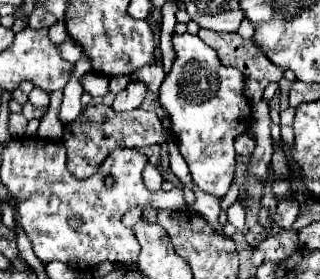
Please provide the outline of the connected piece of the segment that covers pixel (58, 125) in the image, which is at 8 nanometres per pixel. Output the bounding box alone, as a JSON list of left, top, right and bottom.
[37,91,63,141]

